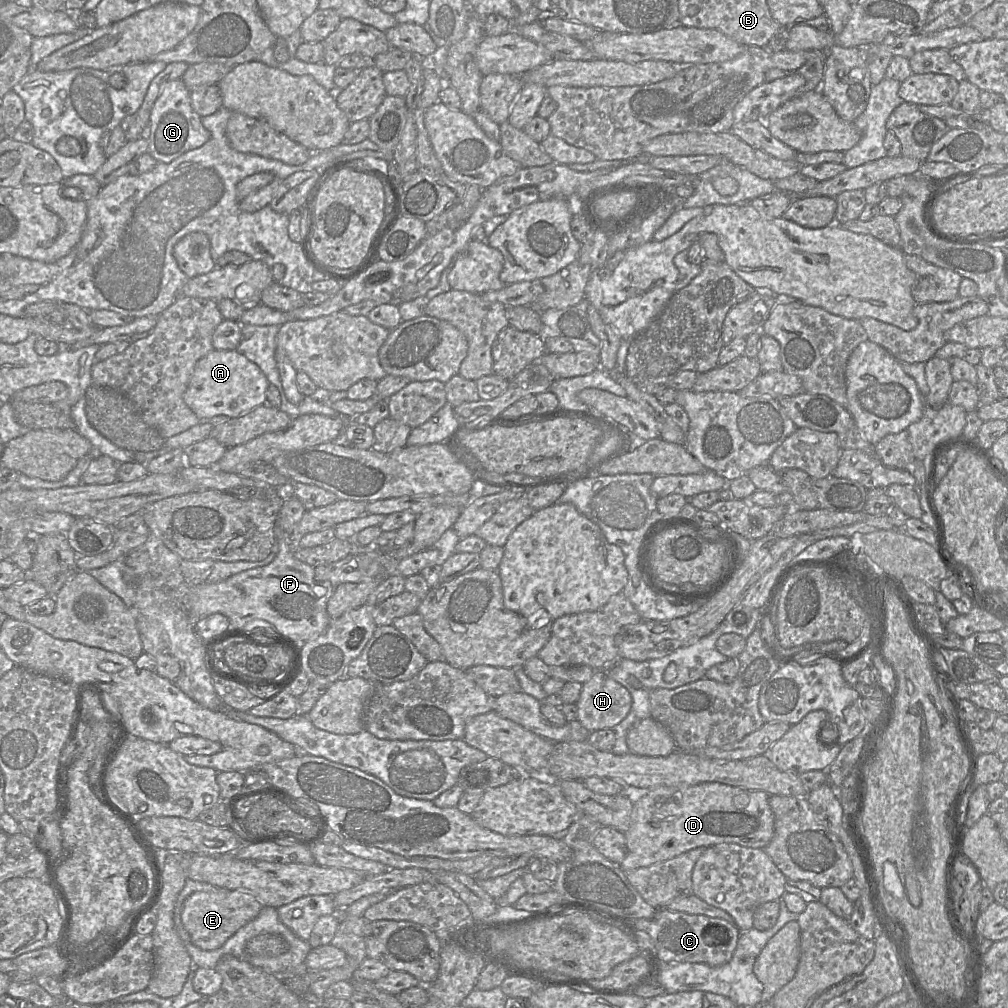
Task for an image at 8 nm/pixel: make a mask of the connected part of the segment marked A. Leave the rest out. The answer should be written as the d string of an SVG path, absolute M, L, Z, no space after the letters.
M213 349L195 365L183 399L201 421L217 415L236 418L266 403L269 385L261 369L237 350Z

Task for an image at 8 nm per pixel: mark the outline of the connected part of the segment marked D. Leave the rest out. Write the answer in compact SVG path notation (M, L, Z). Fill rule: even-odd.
M703 782L687 786L660 786L649 791L642 791L635 796L634 806L631 814L631 823L629 829L624 832L626 839L627 854L619 864L623 871L630 871L640 867L650 866L655 863L663 862L679 856L689 850L697 847L710 847L720 843L734 843L747 848L764 848L769 844L774 835L774 814L769 805L769 794L760 790L749 790L740 786L730 786L718 782ZM745 793L749 796L749 803L745 808L737 808L733 804L733 797L737 794Z

